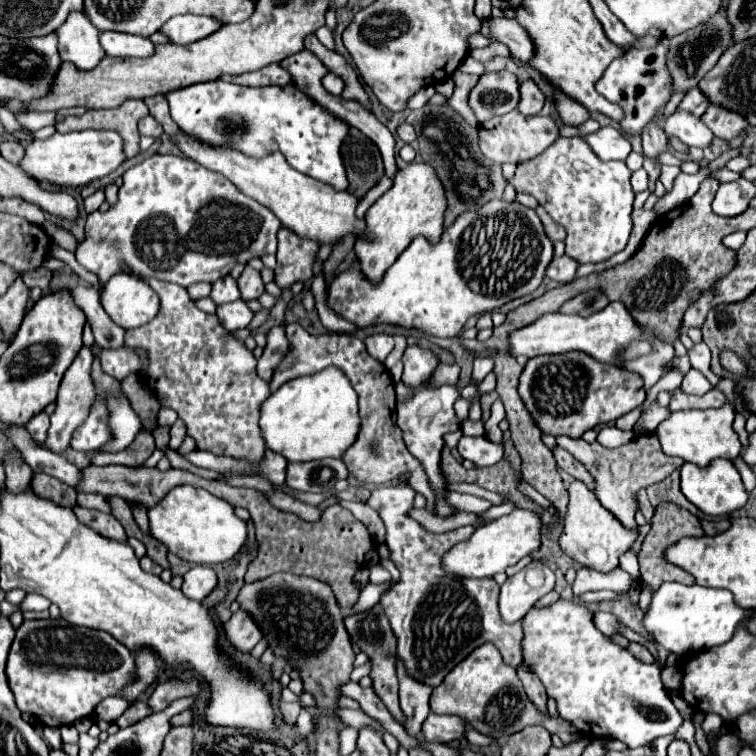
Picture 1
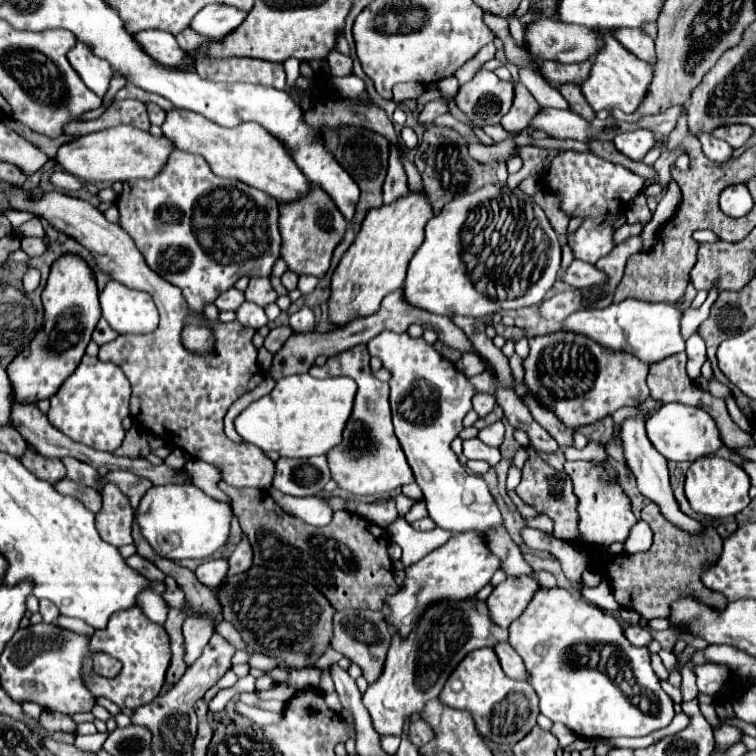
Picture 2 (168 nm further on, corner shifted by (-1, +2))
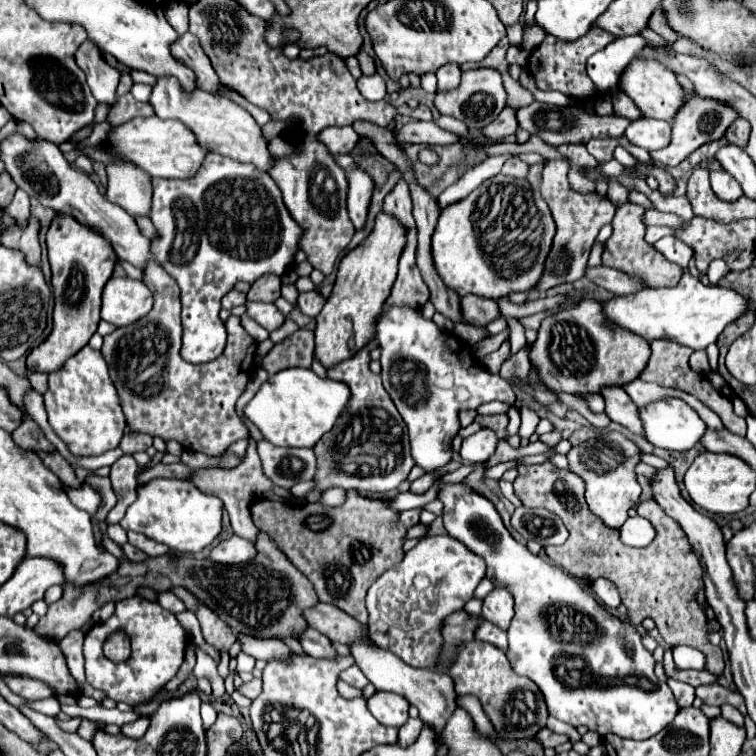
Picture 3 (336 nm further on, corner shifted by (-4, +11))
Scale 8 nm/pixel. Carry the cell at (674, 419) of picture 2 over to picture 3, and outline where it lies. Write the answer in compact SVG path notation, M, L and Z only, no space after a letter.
M664 399L640 409L644 437L662 449L688 451L706 433L706 423L682 399Z

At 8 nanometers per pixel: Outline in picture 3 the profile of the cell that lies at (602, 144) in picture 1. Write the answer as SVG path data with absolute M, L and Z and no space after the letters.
M638 119L630 123L624 137L636 147L656 151L670 143L670 125L660 119Z

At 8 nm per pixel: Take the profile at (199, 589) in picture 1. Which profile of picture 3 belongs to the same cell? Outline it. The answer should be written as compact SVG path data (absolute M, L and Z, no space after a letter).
M234 535L234 537L218 543L210 551L210 559L216 563L222 563L222 565L236 565L236 563L250 561L254 557L254 553L256 553L256 549L250 541Z

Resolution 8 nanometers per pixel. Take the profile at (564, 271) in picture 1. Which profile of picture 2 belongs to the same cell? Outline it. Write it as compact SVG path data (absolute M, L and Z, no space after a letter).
M575 260L573 266L565 272L563 282L567 282L573 288L589 288L589 286L601 286L607 284L607 274L597 270L593 264L585 264L581 260Z

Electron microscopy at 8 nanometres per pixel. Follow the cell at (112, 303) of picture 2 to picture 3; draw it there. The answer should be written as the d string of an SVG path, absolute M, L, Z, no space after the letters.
M110 277L102 295L102 319L124 327L152 309L152 291L138 279Z

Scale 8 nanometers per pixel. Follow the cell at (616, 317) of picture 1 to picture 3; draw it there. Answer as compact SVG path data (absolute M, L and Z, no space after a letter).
M664 237L653 246L666 257L682 261L684 277L680 279L680 283L670 289L642 289L640 293L632 293L632 297L612 297L602 303L602 311L606 313L610 323L628 329L648 341L668 339L690 349L706 349L710 343L716 341L716 337L724 331L728 323L732 323L746 311L748 301L732 289L704 285L700 279L694 279L688 273L692 249L684 247L680 239Z

